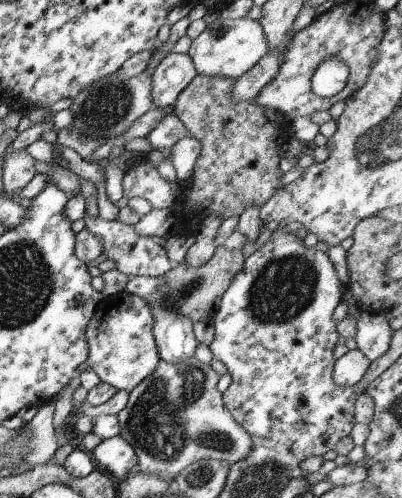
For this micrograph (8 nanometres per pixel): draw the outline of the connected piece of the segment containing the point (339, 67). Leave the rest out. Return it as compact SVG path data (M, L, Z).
M325 58L313 72L310 80L311 90L321 98L335 96L347 82L349 70L341 58Z

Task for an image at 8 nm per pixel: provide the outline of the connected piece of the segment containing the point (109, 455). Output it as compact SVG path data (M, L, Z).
M119 435L102 440L91 450L90 456L95 467L107 472L109 476L122 480L136 466L133 448Z

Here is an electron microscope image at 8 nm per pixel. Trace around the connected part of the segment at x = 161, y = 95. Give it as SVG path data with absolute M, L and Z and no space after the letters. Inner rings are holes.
M187 53L166 54L151 73L150 106L161 108L171 104L195 75Z

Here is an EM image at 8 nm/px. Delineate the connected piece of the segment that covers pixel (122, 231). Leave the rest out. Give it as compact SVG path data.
M97 218L97 220L93 220L93 224L87 226L87 230L101 236L101 254L104 254L107 260L114 262L115 270L123 272L129 278L160 276L173 268L173 263L165 255L161 239L151 236L139 236L135 232L134 226L126 225L117 220L106 221Z

